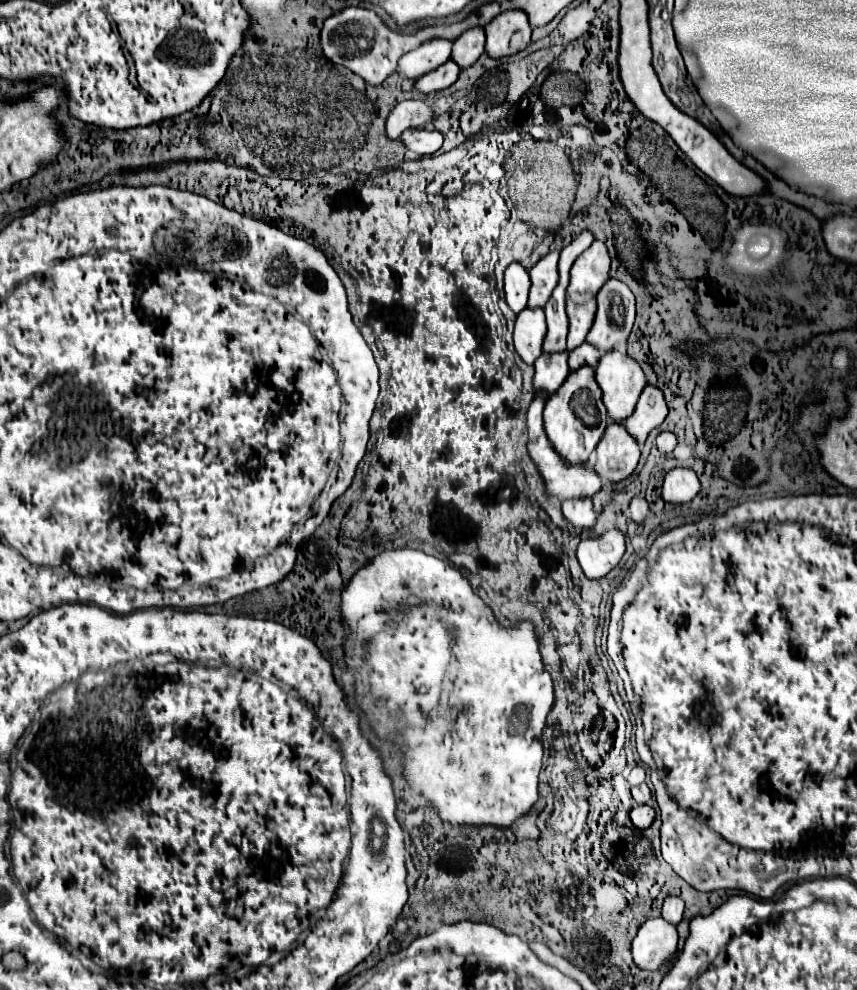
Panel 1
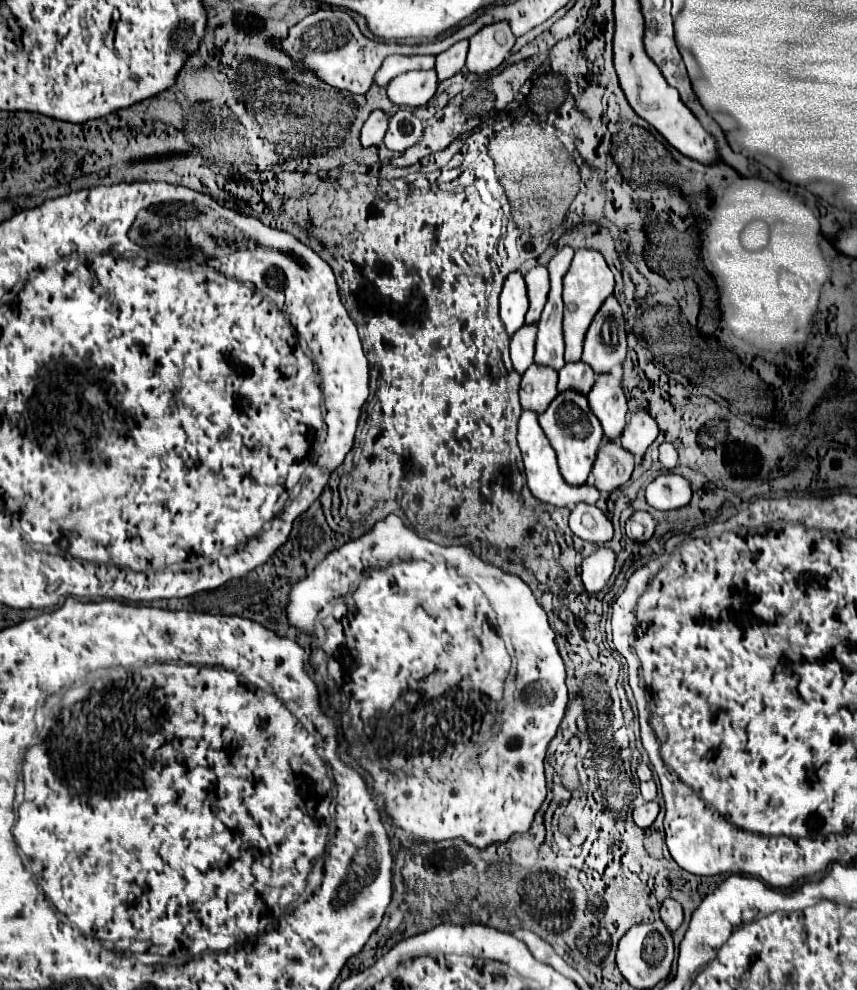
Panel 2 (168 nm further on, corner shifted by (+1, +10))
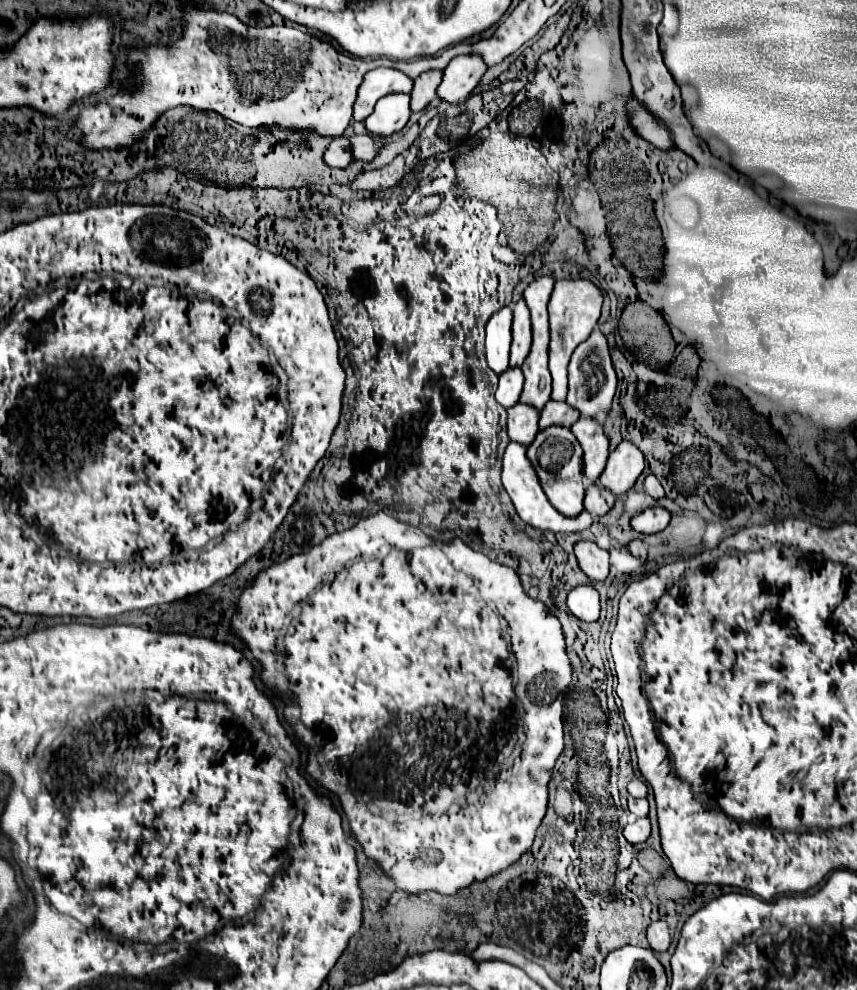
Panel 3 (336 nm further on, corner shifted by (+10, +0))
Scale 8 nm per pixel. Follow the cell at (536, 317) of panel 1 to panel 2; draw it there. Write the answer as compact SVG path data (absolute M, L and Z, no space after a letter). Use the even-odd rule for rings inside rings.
M537 324L533 326L523 326L519 332L513 334L511 338L511 362L517 374L523 376L523 372L533 364L533 354L535 354L535 334L537 334Z

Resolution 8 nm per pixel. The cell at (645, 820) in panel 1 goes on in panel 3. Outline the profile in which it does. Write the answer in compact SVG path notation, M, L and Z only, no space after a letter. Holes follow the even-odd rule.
M638 818L636 822L632 822L632 824L628 824L624 828L624 838L630 844L644 842L648 836L650 836L650 820L648 818Z

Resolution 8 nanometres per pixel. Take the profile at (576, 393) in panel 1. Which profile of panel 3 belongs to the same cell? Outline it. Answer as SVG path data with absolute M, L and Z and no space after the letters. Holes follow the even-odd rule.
M548 426L540 430L528 448L528 458L538 472L544 494L548 496L550 504L566 516L576 516L578 512L584 510L582 506L582 500L584 500L582 454L584 452L582 452L580 442L572 434L572 430L566 426Z

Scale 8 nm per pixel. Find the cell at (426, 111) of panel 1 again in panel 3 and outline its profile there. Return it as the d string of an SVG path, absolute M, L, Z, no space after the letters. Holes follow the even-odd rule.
M340 136L336 138L334 142L330 142L326 154L324 154L324 162L328 166L334 166L334 168L346 168L354 162L354 154L352 154L352 148L350 148L350 140Z

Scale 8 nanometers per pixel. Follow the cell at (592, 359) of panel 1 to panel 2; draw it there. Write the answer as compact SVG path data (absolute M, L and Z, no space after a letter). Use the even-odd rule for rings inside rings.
M573 362L573 364L565 364L559 370L559 382L557 382L557 390L577 390L581 394L589 394L589 390L595 384L595 374L593 370L583 362Z

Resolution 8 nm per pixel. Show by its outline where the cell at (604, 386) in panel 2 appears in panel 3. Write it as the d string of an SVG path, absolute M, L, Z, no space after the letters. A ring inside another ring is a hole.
M578 418L572 424L572 432L584 448L584 476L598 480L608 460L608 438L604 426L594 418Z

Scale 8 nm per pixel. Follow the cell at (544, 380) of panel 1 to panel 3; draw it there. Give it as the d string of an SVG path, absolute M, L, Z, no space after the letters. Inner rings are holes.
M516 402L510 410L508 410L508 436L514 442L520 442L524 446L530 444L530 440L534 440L536 432L538 432L538 420L540 420L540 410L524 404L524 402Z

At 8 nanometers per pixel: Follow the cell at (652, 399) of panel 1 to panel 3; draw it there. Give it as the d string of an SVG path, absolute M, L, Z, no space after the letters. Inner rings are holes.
M620 442L614 452L610 452L608 464L600 476L600 484L610 488L616 496L630 490L636 478L644 470L644 454L632 442Z

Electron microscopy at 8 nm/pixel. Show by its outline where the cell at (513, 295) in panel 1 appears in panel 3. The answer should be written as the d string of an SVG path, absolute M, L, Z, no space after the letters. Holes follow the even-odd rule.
M502 306L486 324L486 360L500 374L508 368L512 342L512 306Z

